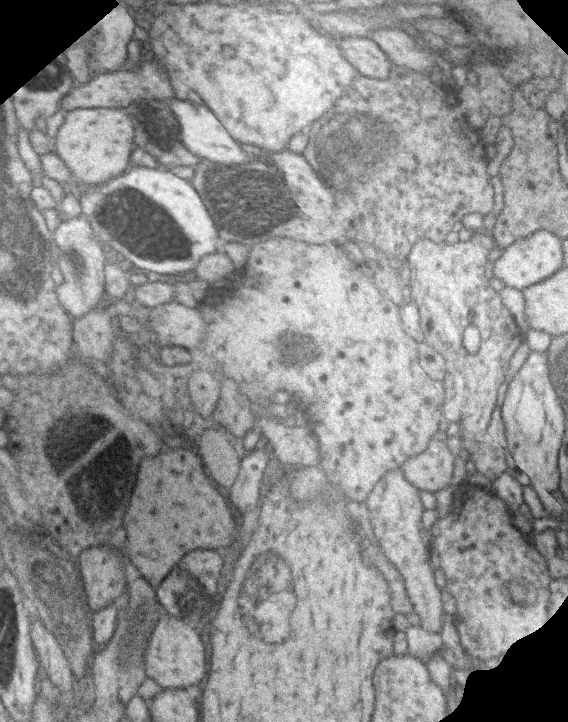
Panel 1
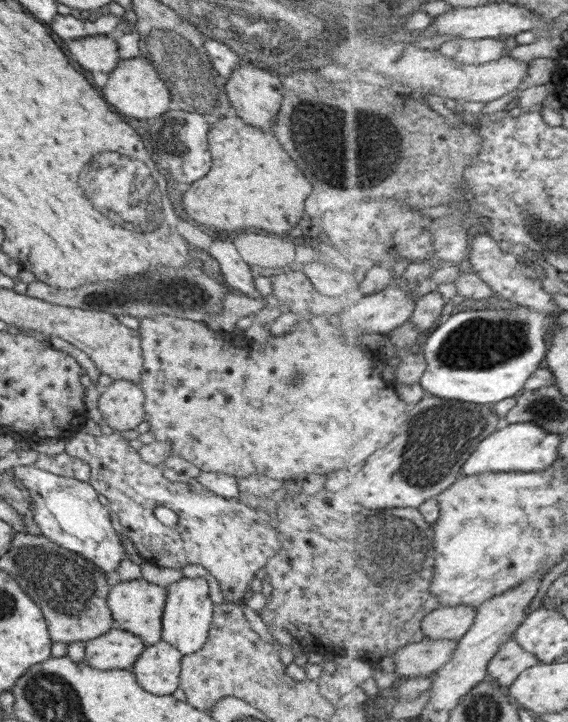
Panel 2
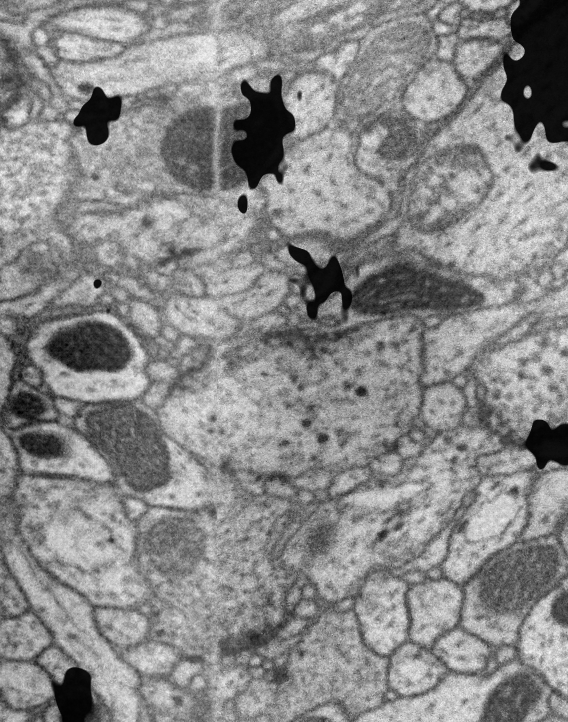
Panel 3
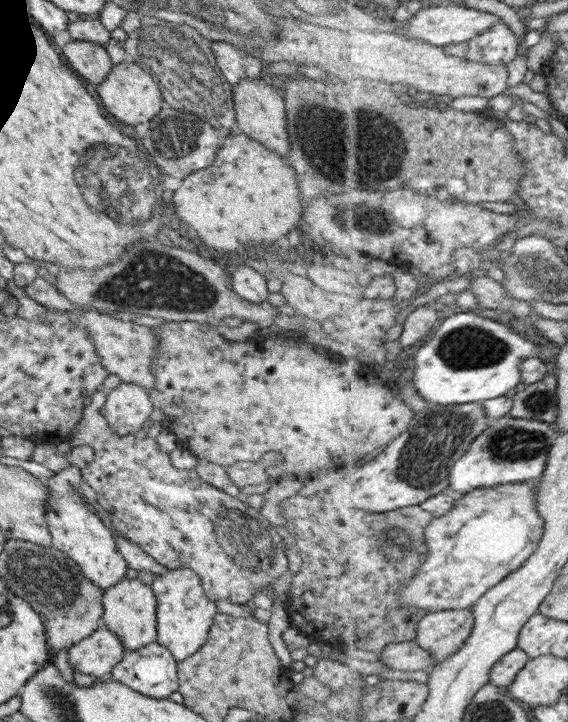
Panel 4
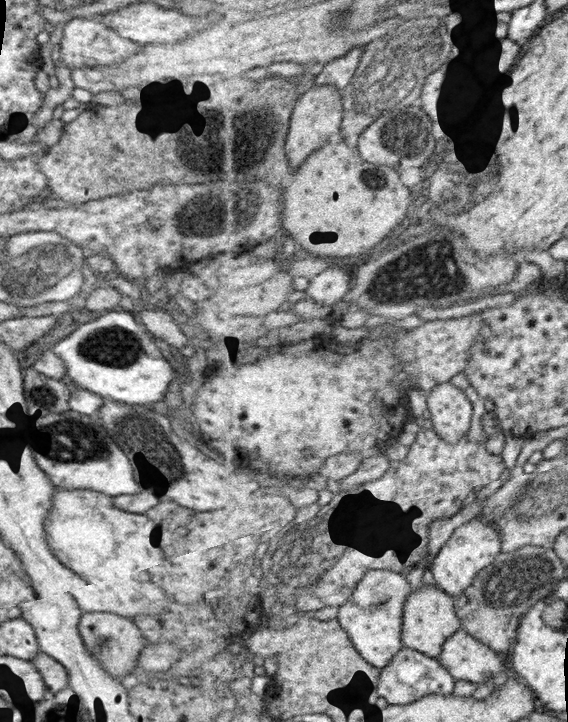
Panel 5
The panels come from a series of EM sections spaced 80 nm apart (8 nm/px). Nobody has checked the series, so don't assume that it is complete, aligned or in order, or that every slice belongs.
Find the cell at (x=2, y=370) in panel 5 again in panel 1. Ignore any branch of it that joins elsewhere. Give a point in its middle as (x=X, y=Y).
(x=94, y=143)

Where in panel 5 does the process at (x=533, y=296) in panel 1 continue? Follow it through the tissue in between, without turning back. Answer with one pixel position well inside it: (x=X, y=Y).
(x=430, y=616)

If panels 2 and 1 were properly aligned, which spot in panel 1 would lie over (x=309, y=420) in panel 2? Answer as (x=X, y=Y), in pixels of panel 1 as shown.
(x=321, y=312)

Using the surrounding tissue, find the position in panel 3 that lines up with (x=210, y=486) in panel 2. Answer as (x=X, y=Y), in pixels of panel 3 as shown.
(x=357, y=486)

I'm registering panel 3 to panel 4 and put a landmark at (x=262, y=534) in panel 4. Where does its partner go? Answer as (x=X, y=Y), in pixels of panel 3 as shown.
(x=305, y=534)

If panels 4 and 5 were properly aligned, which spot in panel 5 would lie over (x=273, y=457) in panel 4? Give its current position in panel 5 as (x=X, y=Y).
(x=305, y=454)

